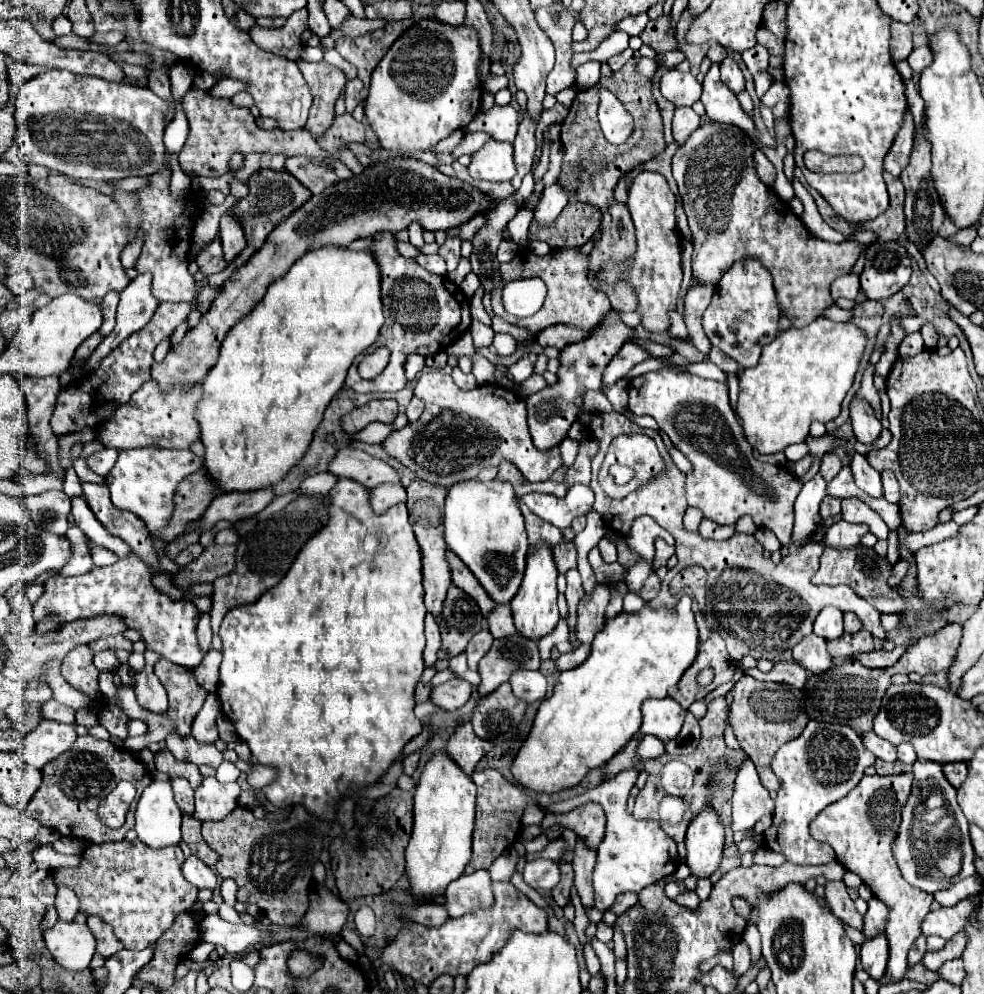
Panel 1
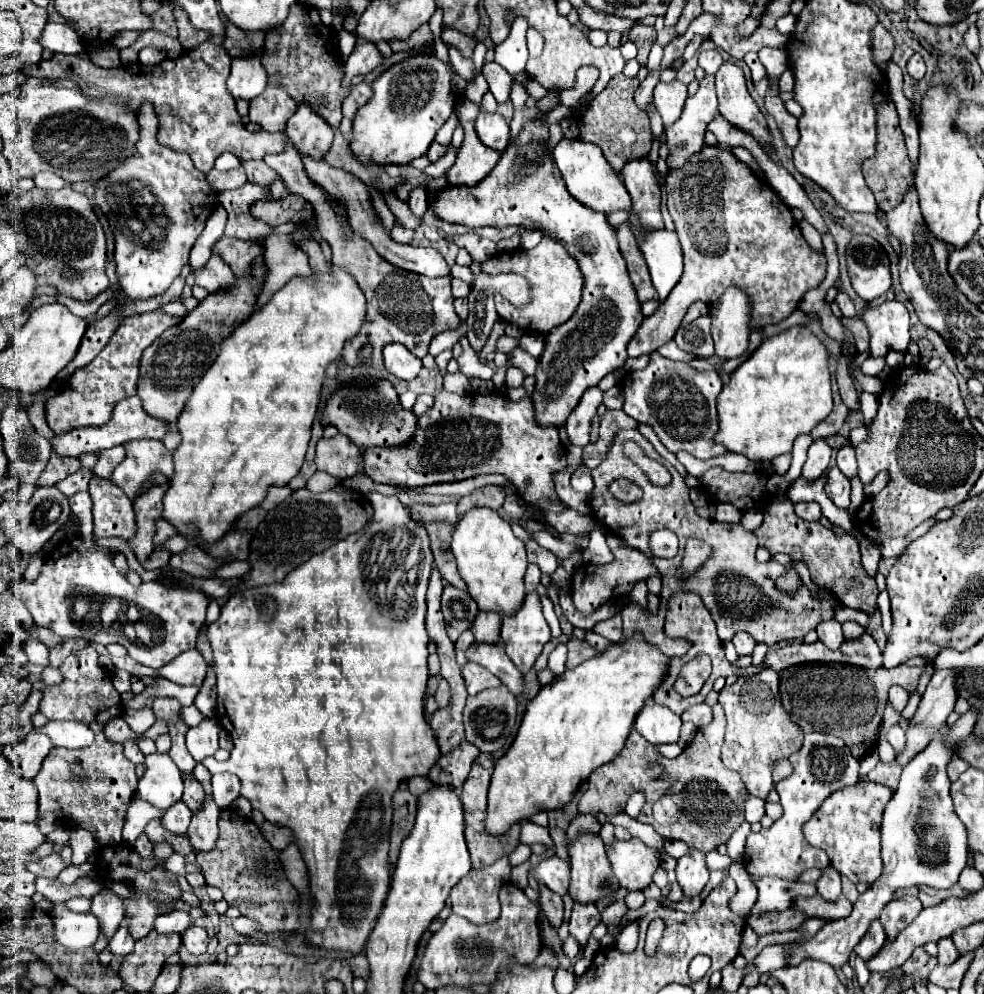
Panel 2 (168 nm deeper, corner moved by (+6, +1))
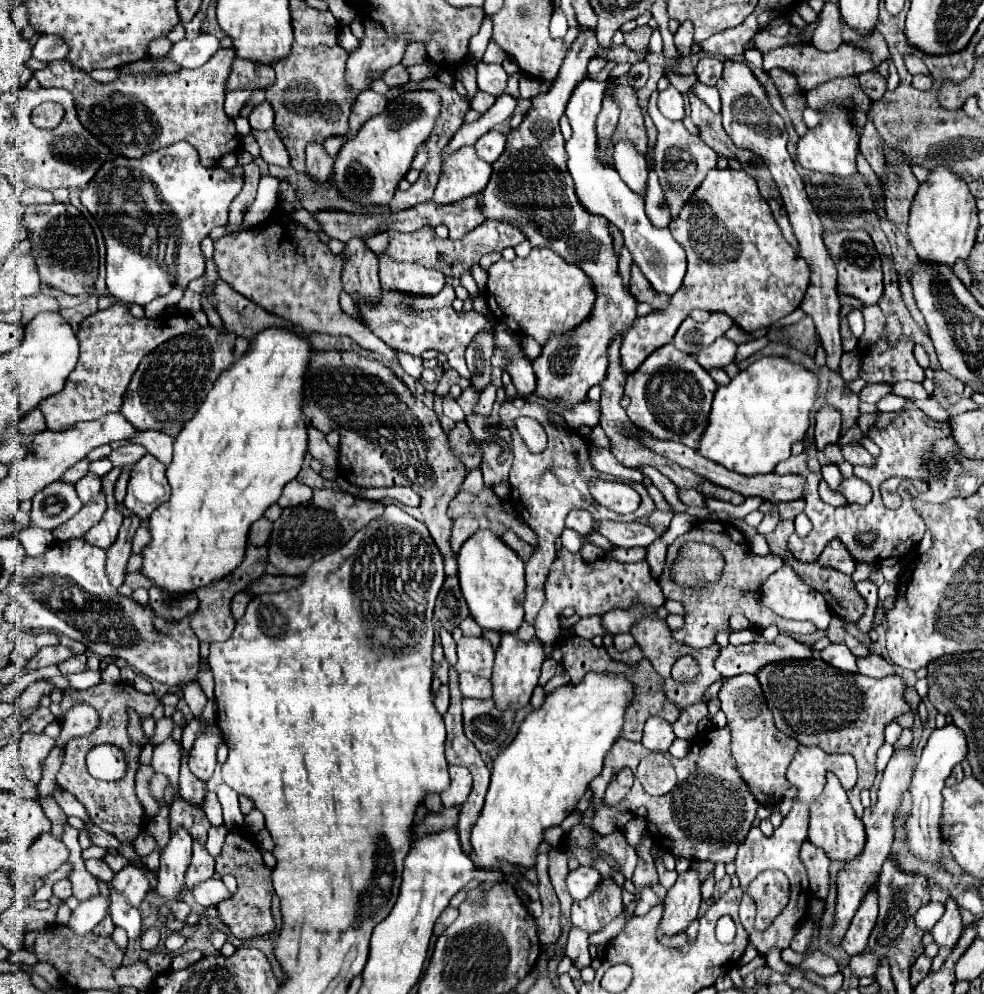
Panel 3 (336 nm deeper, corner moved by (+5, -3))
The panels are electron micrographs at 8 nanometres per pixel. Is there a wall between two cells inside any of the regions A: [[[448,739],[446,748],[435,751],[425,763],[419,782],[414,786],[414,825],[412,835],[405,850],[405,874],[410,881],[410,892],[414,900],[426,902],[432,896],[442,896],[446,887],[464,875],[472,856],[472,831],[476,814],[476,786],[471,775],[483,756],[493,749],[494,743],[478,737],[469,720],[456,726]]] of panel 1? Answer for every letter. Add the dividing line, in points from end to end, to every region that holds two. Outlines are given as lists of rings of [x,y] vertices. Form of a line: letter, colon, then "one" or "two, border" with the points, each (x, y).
A: two, border (446, 748), (446, 751), (456, 764), (470, 775)

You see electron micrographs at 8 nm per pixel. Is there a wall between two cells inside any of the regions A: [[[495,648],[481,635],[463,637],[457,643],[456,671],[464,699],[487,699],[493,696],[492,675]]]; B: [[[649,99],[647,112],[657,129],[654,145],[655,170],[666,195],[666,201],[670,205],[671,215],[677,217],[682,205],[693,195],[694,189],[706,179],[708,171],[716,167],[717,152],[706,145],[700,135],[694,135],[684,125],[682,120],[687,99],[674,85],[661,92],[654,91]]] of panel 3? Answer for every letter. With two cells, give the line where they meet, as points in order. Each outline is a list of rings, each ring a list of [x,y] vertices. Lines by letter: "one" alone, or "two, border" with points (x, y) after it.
A: two, border (459, 673), (470, 672), (490, 679)
B: two, border (658, 92), (656, 99), (658, 110), (671, 120), (681, 121)

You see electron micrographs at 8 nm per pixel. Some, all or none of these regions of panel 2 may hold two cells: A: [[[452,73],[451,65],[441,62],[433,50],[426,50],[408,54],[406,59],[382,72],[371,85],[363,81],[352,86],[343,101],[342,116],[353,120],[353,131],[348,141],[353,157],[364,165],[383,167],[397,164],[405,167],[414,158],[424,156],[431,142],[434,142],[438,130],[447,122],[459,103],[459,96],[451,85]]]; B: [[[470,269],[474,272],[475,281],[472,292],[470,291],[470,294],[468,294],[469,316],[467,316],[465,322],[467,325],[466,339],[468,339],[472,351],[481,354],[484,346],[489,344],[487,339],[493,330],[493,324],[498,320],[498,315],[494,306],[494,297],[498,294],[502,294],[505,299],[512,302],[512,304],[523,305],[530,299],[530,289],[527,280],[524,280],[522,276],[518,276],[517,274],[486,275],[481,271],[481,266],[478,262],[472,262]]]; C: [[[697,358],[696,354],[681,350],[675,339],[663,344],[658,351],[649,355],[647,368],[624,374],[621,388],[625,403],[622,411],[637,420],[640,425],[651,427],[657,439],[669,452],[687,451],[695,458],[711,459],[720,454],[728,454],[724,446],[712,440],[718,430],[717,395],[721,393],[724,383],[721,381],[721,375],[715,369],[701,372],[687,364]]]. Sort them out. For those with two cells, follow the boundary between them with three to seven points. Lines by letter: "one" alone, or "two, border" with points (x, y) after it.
A: two, border (371, 85), (371, 97), (355, 113), (353, 120)
B: one
C: two, border (658, 350), (666, 357), (687, 362)

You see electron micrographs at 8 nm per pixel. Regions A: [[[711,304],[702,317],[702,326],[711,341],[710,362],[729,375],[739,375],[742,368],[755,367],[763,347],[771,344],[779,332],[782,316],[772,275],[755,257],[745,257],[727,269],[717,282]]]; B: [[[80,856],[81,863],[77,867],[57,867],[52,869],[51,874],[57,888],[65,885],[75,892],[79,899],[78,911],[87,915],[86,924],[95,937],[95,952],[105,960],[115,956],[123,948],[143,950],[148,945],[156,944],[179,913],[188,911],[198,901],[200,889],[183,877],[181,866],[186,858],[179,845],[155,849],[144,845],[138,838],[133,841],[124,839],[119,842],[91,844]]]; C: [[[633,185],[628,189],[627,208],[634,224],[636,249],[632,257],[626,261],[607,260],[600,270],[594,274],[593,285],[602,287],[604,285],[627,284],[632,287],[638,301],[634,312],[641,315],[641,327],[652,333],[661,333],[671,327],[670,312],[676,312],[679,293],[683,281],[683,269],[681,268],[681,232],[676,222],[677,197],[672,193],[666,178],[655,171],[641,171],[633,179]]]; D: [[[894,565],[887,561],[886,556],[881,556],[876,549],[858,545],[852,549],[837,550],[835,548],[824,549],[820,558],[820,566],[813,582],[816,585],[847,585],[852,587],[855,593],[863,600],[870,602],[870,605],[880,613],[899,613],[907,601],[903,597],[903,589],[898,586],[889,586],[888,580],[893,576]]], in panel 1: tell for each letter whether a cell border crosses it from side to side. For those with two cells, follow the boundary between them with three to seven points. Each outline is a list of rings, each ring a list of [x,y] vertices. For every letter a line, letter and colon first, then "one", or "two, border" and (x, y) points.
A: two, border (712, 346), (730, 356), (742, 367)
B: two, border (87, 917), (95, 915), (105, 920), (124, 947)
C: one
D: one

